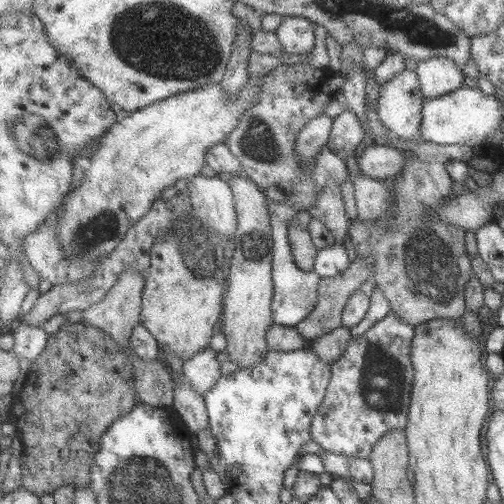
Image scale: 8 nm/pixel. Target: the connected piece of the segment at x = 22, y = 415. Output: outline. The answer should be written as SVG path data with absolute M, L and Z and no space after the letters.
M65 322L56 333L50 335L47 348L31 364L31 371L23 384L22 398L17 400L17 408L13 402L13 420L15 426L21 429L19 433L23 439L23 487L39 497L53 495L62 486L73 486L77 490L91 487L91 472L106 432L138 403L133 364L117 340L91 323Z

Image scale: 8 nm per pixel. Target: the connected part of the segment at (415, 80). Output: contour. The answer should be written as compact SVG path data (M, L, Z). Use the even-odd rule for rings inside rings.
M416 69L391 77L381 88L378 114L382 124L395 135L411 140L421 135L424 93Z

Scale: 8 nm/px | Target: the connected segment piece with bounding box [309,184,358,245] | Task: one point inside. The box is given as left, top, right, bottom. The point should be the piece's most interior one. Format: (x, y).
(330, 209)

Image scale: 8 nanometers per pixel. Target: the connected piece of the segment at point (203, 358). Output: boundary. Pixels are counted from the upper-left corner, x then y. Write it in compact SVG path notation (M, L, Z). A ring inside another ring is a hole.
M211 347L185 360L182 370L189 384L204 397L207 392L216 388L218 380L223 376L221 375L221 362L217 360L217 352Z

